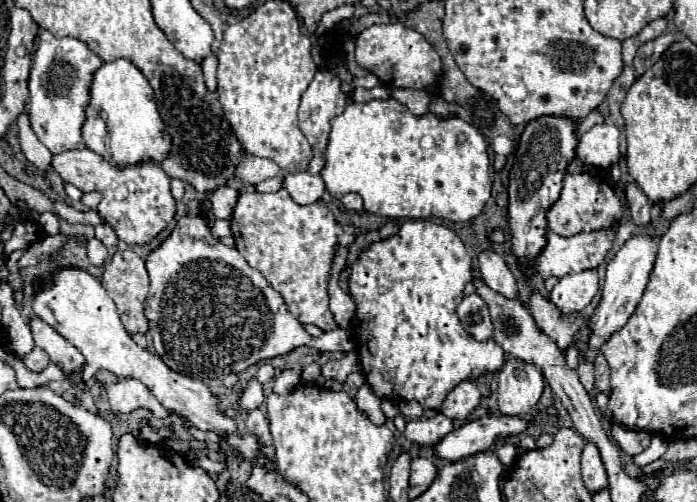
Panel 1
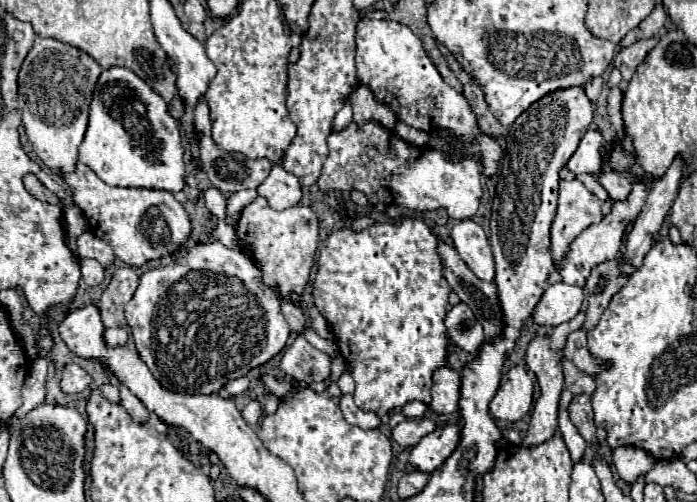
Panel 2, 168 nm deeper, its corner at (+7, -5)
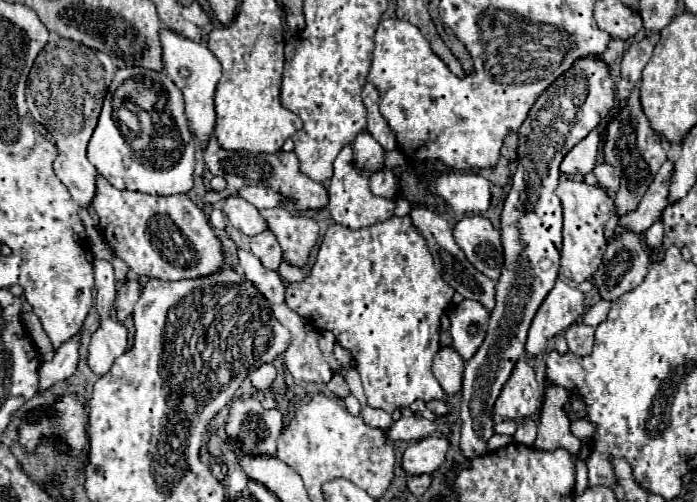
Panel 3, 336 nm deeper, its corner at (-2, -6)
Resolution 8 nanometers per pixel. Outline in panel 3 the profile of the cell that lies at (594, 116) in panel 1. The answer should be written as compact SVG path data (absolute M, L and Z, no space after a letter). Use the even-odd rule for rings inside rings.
M611 40L609 48L607 48L605 54L603 54L603 60L605 60L607 68L611 68L613 62L615 62L617 58L621 58L623 52L625 52L625 42L623 42L623 40Z

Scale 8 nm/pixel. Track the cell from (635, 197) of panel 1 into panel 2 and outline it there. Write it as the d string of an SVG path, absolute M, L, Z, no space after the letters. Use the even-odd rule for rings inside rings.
M602 171L596 175L598 177L598 183L610 193L612 199L626 199L626 195L630 193L632 185L630 181L620 175L620 173L614 173L614 171Z

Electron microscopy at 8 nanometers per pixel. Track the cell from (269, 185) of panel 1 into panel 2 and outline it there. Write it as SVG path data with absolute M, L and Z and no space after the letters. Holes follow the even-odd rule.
M244 189L244 191L232 193L232 195L226 199L226 213L228 213L228 215L232 217L232 221L234 221L234 215L240 215L242 209L244 209L248 203L252 203L256 197L258 197L258 195L256 195L256 191L252 191L252 189Z

